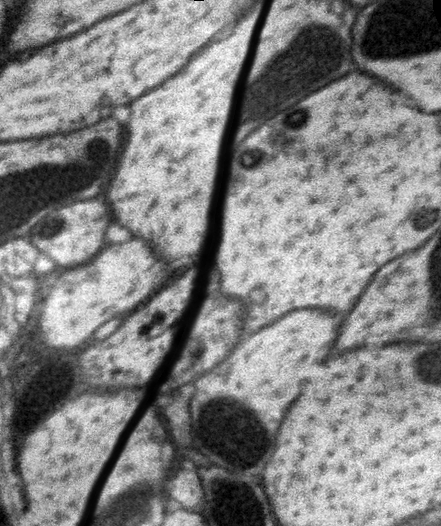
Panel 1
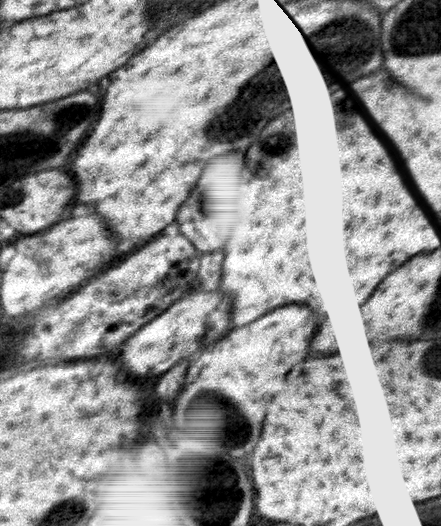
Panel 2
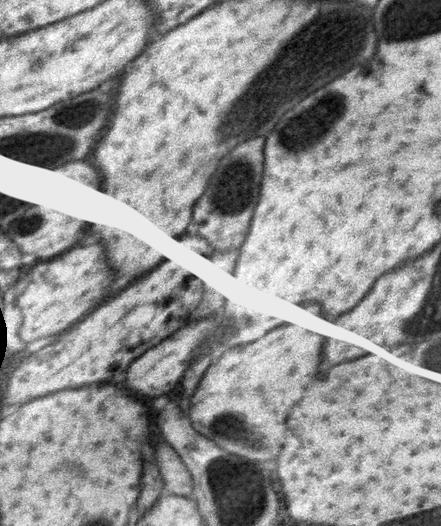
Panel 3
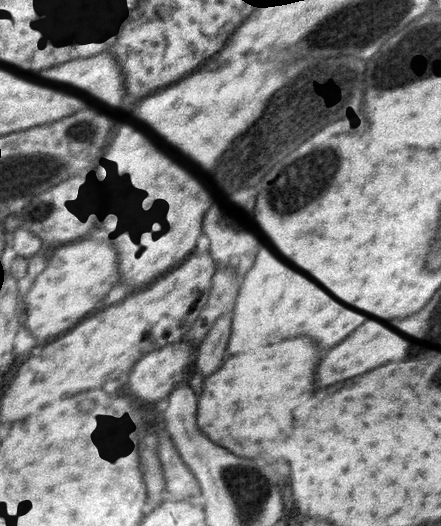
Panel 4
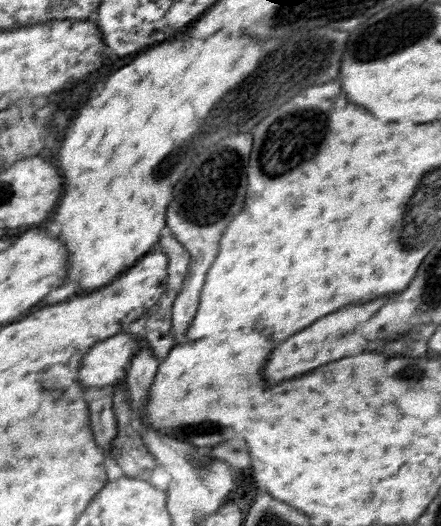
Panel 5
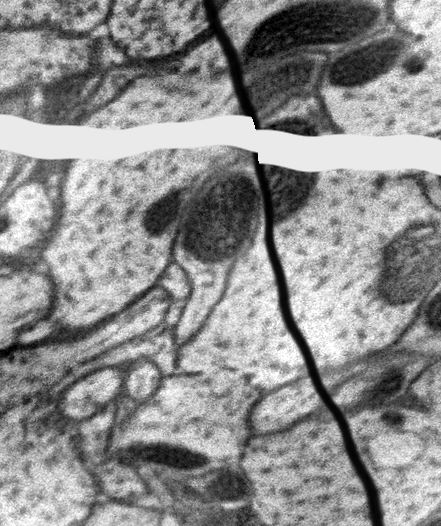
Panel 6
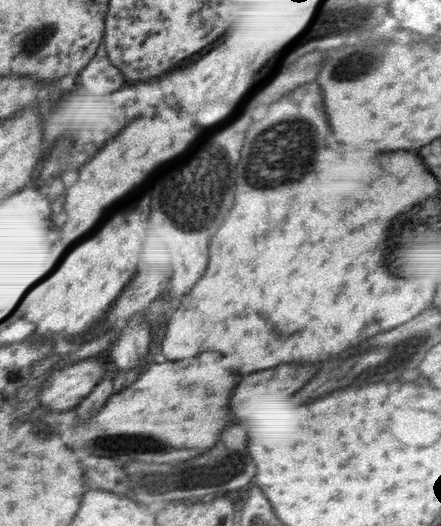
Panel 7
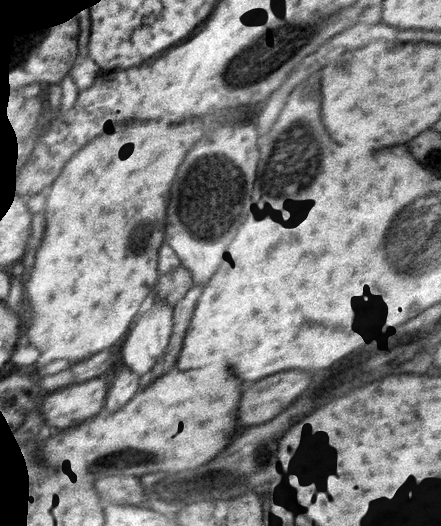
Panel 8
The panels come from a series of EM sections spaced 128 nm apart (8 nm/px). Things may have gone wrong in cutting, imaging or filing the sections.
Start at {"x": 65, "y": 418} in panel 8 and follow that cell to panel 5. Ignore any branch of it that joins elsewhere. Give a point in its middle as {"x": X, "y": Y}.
{"x": 105, "y": 363}

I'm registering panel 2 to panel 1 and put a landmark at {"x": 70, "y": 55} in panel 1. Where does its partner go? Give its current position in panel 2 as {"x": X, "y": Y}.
{"x": 76, "y": 22}

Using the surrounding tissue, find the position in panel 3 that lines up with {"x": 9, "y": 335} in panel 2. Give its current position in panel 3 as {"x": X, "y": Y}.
{"x": 32, "y": 361}

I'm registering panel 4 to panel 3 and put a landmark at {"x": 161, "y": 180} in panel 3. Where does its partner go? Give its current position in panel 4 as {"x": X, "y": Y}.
{"x": 177, "y": 190}

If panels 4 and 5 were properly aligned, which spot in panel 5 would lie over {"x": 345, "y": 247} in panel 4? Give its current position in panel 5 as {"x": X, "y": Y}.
{"x": 330, "y": 213}

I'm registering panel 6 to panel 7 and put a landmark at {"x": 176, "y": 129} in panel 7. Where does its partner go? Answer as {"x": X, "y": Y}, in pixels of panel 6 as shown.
{"x": 172, "y": 99}

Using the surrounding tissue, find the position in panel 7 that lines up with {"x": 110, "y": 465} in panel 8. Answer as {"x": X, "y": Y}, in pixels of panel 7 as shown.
{"x": 82, "y": 450}

